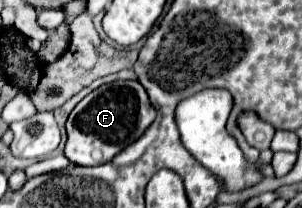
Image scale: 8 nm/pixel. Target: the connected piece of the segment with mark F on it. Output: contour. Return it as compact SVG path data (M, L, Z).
M114 81L102 85L86 95L70 113L66 121L68 141L64 155L74 165L102 165L108 163L122 149L138 141L142 133L152 125L156 109L150 103L150 97L138 81Z

